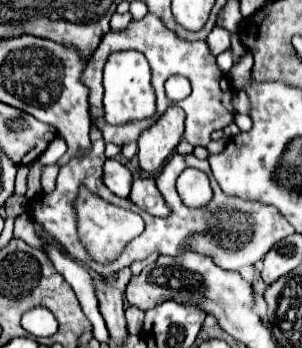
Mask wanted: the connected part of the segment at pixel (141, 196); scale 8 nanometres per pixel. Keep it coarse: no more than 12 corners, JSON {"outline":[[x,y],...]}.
{"outline":[[154,177],[136,179],[130,199],[156,217],[168,217],[170,207]]}

